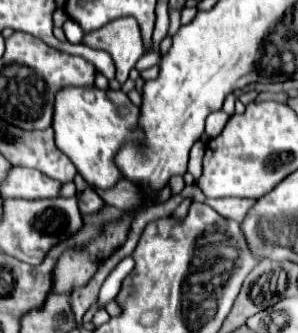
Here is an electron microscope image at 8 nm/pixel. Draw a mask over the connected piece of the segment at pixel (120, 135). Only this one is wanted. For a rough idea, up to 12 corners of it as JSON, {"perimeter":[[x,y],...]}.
{"perimeter":[[64,86],[52,130],[90,186],[122,178],[114,154],[142,142],[120,90]]}

